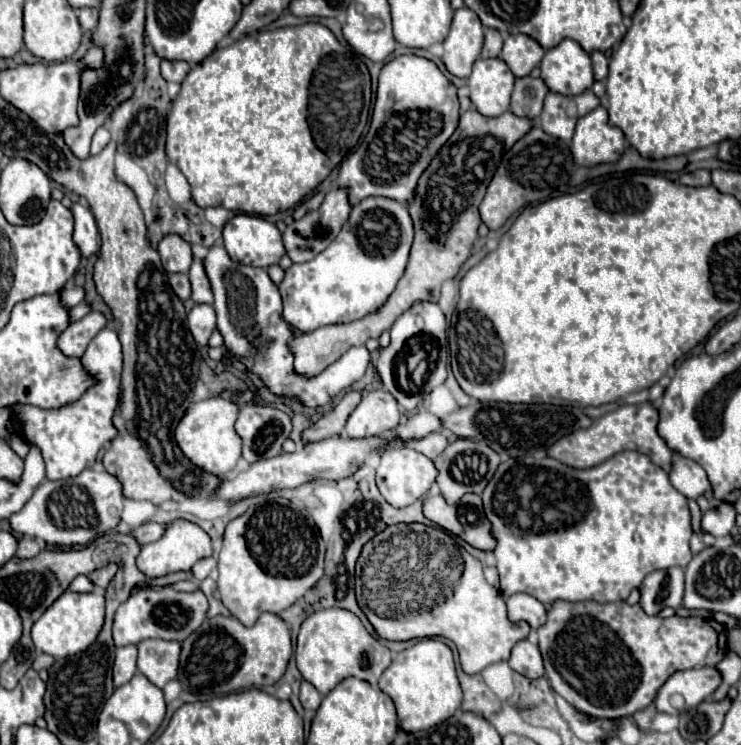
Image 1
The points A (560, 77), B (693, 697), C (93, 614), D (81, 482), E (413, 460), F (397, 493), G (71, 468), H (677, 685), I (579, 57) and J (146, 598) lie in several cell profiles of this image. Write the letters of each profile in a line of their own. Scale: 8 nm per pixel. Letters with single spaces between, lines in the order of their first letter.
A I
B H
C
D
E F
G
J

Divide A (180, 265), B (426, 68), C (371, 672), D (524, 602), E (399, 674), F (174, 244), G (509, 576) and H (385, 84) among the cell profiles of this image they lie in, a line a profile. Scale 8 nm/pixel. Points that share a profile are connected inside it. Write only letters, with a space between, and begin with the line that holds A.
A F
B H
C
D
E
G

